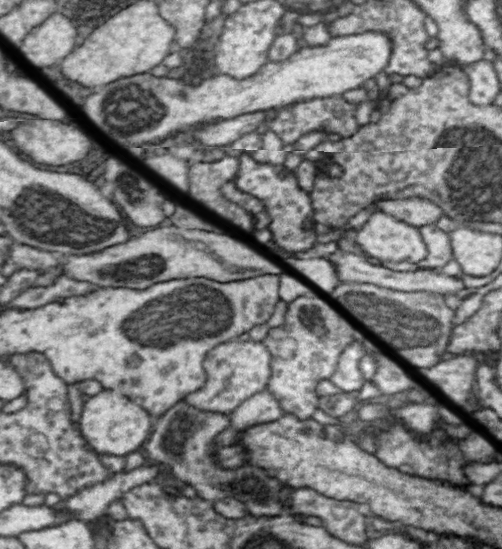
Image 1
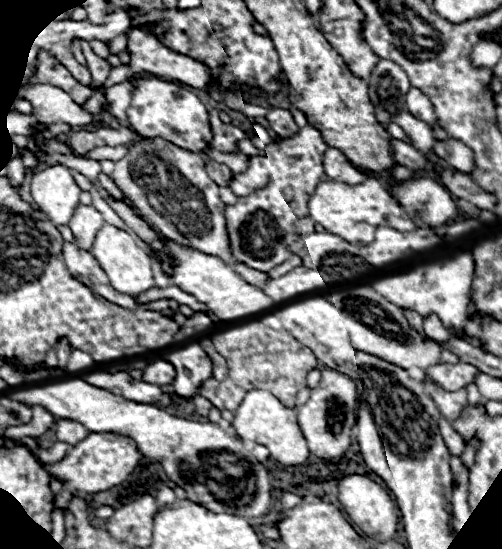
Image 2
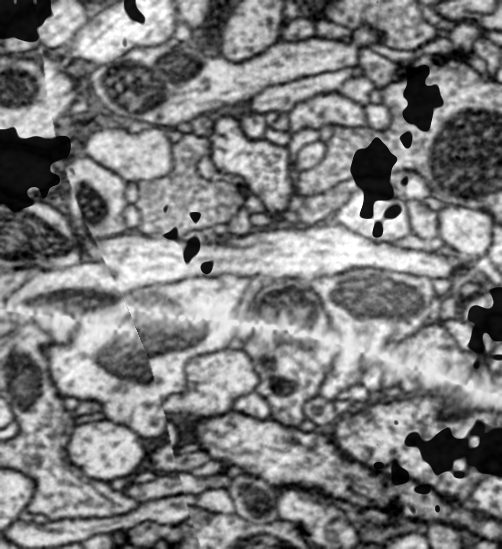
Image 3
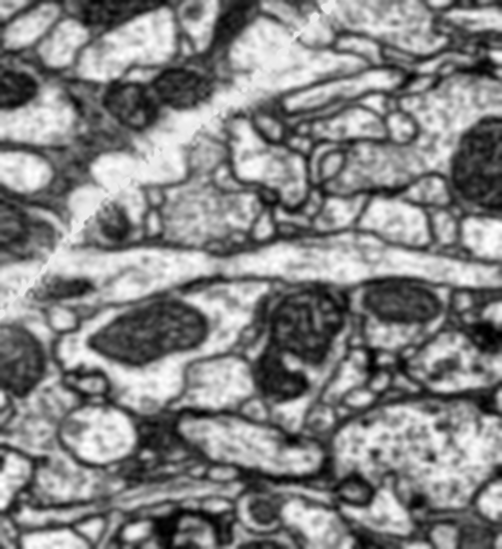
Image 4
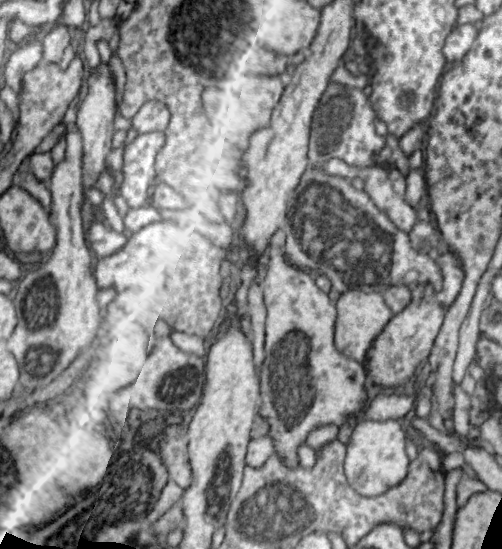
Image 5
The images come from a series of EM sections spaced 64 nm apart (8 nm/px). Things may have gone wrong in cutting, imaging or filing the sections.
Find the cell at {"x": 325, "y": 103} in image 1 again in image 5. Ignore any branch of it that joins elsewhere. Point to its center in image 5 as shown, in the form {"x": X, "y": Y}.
{"x": 139, "y": 160}

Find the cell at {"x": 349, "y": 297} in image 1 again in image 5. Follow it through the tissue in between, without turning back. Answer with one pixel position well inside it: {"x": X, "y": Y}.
{"x": 343, "y": 127}

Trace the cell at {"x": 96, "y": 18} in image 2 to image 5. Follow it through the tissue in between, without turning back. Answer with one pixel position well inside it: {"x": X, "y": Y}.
{"x": 489, "y": 0}

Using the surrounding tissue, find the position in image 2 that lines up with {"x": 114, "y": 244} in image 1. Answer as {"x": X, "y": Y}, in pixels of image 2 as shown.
{"x": 365, "y": 348}

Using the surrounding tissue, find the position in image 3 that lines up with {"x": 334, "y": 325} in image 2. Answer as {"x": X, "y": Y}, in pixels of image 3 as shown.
{"x": 141, "y": 268}

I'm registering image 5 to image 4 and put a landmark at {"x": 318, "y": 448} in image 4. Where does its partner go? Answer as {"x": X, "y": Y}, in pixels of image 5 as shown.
{"x": 447, "y": 247}

